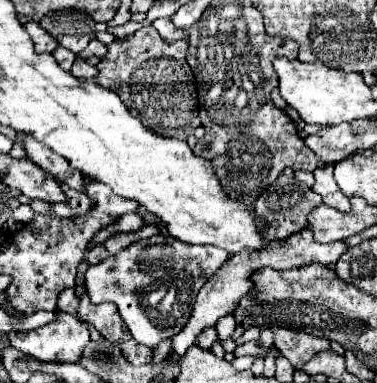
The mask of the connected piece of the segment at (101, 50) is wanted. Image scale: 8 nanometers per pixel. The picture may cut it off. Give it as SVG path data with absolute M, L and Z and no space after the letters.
M92 39L90 43L88 43L88 47L84 49L84 53L80 53L78 57L82 57L82 59L88 59L88 57L92 57L92 55L98 55L98 57L104 57L108 53L108 47L104 45L104 43L100 43L98 39Z

